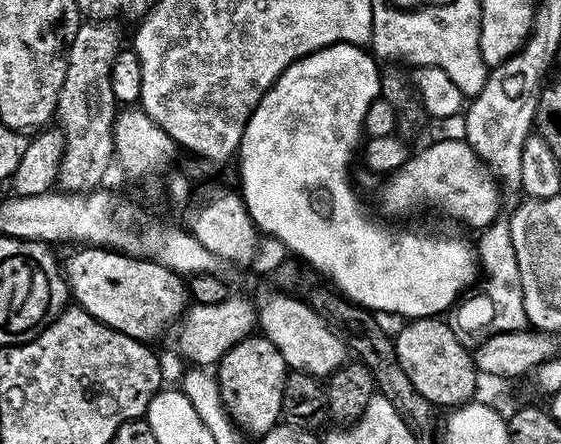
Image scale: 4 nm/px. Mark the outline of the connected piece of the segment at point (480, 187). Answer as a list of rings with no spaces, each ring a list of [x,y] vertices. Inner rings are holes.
[[[462,137],[442,139],[424,148],[419,155],[411,154],[407,162],[385,181],[387,183],[382,187],[382,207],[390,215],[402,215],[421,203],[431,203],[444,214],[477,229],[485,229],[499,218],[500,184]]]

